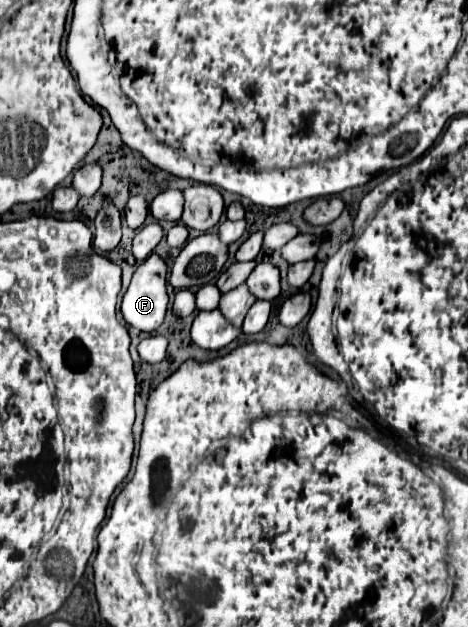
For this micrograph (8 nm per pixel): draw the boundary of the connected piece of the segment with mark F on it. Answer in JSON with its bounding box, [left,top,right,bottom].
[121,253,167,333]

